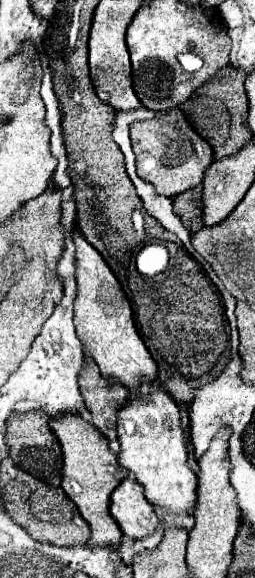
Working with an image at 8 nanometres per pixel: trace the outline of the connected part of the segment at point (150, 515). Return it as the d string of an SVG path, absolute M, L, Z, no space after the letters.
M124 479L110 497L112 517L116 517L120 529L130 539L144 539L156 533L160 527L160 519L154 507L146 501L142 493L142 485L134 479Z

